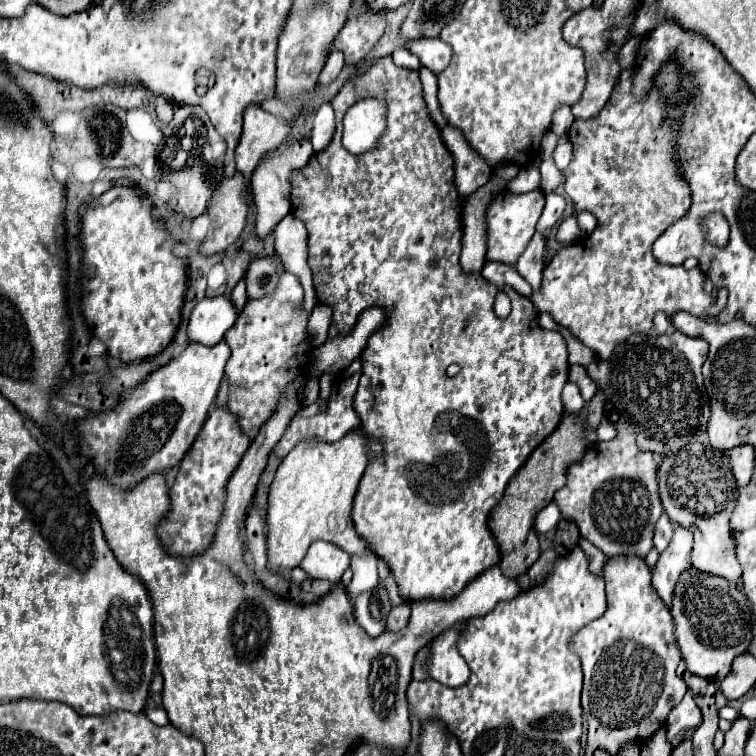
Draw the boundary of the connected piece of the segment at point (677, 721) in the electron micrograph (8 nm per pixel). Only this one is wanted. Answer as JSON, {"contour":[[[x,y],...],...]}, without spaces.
{"contour":[[[687,691],[683,701],[675,709],[671,709],[667,717],[667,740],[671,743],[677,733],[687,731],[687,729],[697,729],[701,721],[703,721],[701,709],[695,705],[691,691]]]}

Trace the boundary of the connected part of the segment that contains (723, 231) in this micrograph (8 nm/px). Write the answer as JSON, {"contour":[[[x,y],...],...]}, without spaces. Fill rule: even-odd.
{"contour":[[[721,213],[707,215],[701,221],[701,225],[703,225],[703,233],[705,233],[709,243],[713,243],[717,247],[727,245],[727,241],[729,241],[729,225],[727,225],[727,219]]]}

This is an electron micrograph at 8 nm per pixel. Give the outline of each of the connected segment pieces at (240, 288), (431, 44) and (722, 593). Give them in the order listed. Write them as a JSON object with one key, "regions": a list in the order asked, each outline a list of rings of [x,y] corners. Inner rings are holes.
{"regions":[[[[243,279],[235,285],[235,289],[233,289],[233,293],[231,293],[229,297],[231,297],[231,301],[233,301],[235,309],[239,309],[239,313],[241,313],[243,305],[247,303],[247,295],[245,295],[245,281],[243,281]]],[[[441,39],[411,41],[409,51],[421,59],[421,65],[431,69],[435,75],[441,73],[451,61],[451,47]]],[[[687,569],[681,573],[671,603],[675,621],[675,639],[687,669],[695,675],[721,681],[737,655],[745,653],[751,643],[751,607],[747,597],[723,577]]]]}

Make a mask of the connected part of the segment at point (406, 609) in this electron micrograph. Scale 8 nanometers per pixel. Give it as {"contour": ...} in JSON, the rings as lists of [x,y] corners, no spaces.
{"contour":[[[401,603],[397,607],[391,609],[389,613],[389,619],[387,619],[387,631],[399,631],[403,629],[407,623],[409,623],[409,615],[411,615],[411,605],[409,603]]]}

